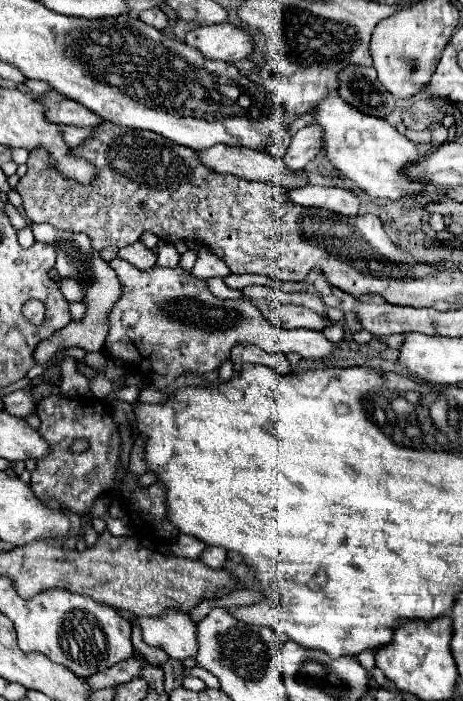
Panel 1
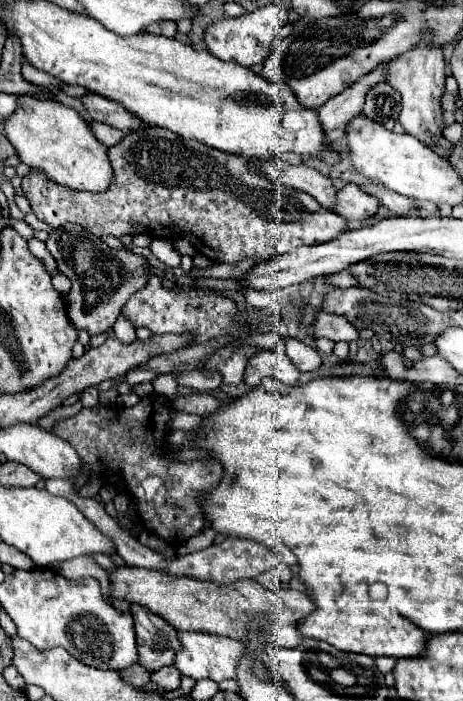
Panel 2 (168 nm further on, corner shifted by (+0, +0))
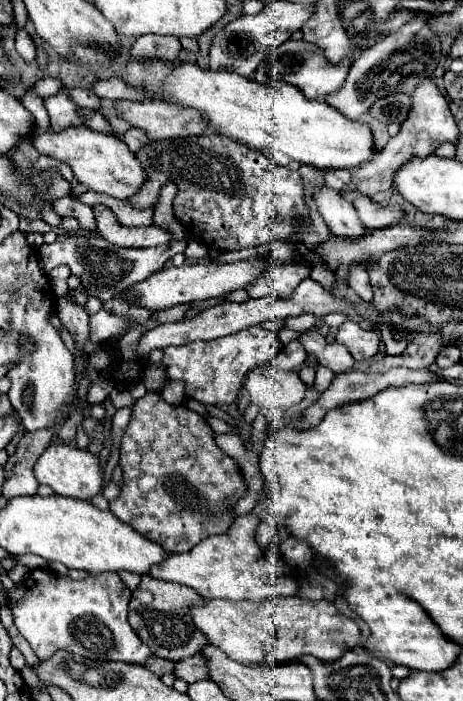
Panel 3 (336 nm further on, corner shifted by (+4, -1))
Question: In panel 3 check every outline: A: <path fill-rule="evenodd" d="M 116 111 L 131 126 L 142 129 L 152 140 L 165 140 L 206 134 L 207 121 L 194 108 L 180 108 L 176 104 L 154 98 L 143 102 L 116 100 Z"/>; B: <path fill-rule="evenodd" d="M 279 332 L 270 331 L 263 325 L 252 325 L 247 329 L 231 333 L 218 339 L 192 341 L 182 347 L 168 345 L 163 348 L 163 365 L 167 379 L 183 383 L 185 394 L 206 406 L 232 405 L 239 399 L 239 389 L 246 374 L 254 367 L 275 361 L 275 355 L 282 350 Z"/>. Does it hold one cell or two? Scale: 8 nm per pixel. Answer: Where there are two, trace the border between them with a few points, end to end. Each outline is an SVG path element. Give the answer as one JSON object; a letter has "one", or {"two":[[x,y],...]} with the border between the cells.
{"A":"one","B":"one"}

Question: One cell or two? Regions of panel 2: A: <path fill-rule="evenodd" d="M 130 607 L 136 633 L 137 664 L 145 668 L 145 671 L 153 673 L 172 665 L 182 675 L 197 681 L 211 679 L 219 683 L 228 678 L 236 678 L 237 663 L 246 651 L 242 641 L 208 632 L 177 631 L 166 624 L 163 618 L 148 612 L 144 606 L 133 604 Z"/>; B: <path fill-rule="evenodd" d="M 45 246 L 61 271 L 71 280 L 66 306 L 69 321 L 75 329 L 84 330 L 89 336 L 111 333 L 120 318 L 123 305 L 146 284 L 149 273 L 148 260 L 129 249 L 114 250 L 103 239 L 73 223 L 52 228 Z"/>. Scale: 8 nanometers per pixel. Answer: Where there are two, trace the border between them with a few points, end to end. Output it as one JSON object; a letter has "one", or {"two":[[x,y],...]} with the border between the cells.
{"A":{"two":[[178,631],[177,639],[180,648],[173,656],[172,665]]},"B":"one"}

